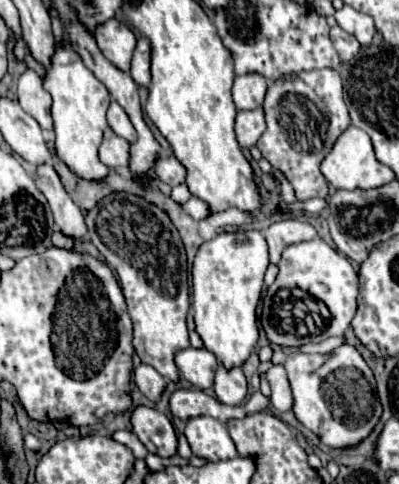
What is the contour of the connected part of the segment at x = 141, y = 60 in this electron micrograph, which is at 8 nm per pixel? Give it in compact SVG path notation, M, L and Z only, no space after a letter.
M146 37L138 39L130 65L130 75L138 85L142 87L150 85L150 41Z

